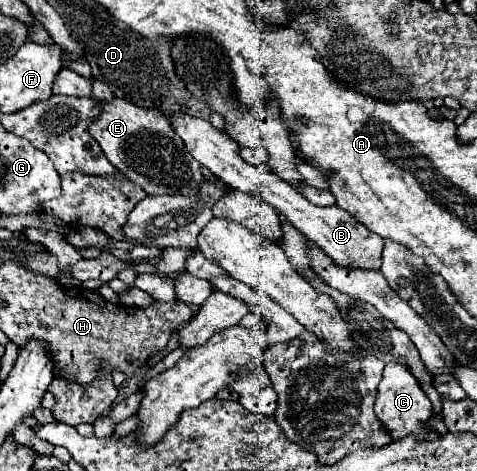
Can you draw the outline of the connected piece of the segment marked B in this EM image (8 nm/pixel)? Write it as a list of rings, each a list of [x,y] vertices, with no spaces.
[[[176,112],[170,116],[170,124],[174,132],[184,140],[186,150],[196,158],[202,166],[206,166],[214,176],[222,178],[228,186],[240,192],[258,192],[266,202],[270,202],[276,212],[284,214],[310,242],[314,242],[320,250],[324,250],[334,264],[342,268],[362,268],[362,270],[380,270],[382,264],[382,248],[384,240],[370,232],[364,224],[360,224],[352,214],[344,212],[338,206],[320,208],[310,204],[302,194],[298,194],[290,184],[278,180],[266,166],[252,166],[238,156],[240,146],[222,130],[214,128],[208,120]]]

